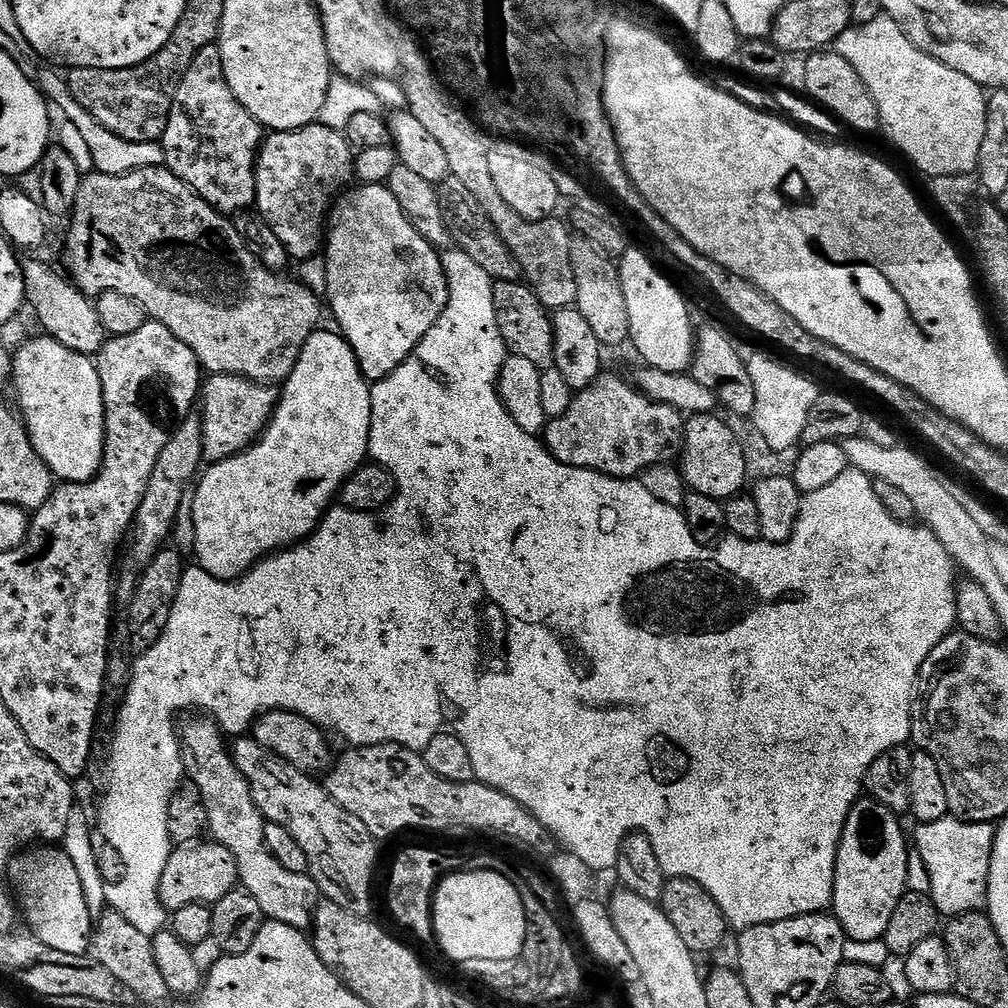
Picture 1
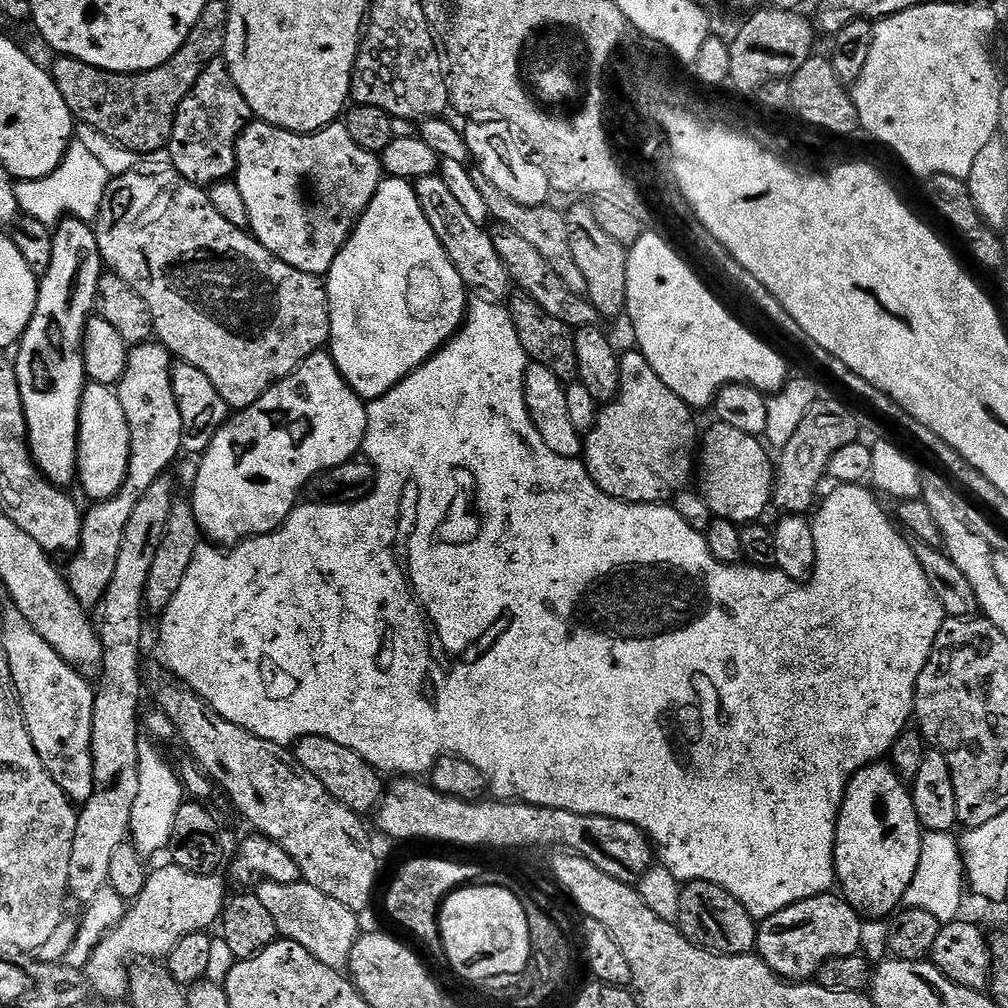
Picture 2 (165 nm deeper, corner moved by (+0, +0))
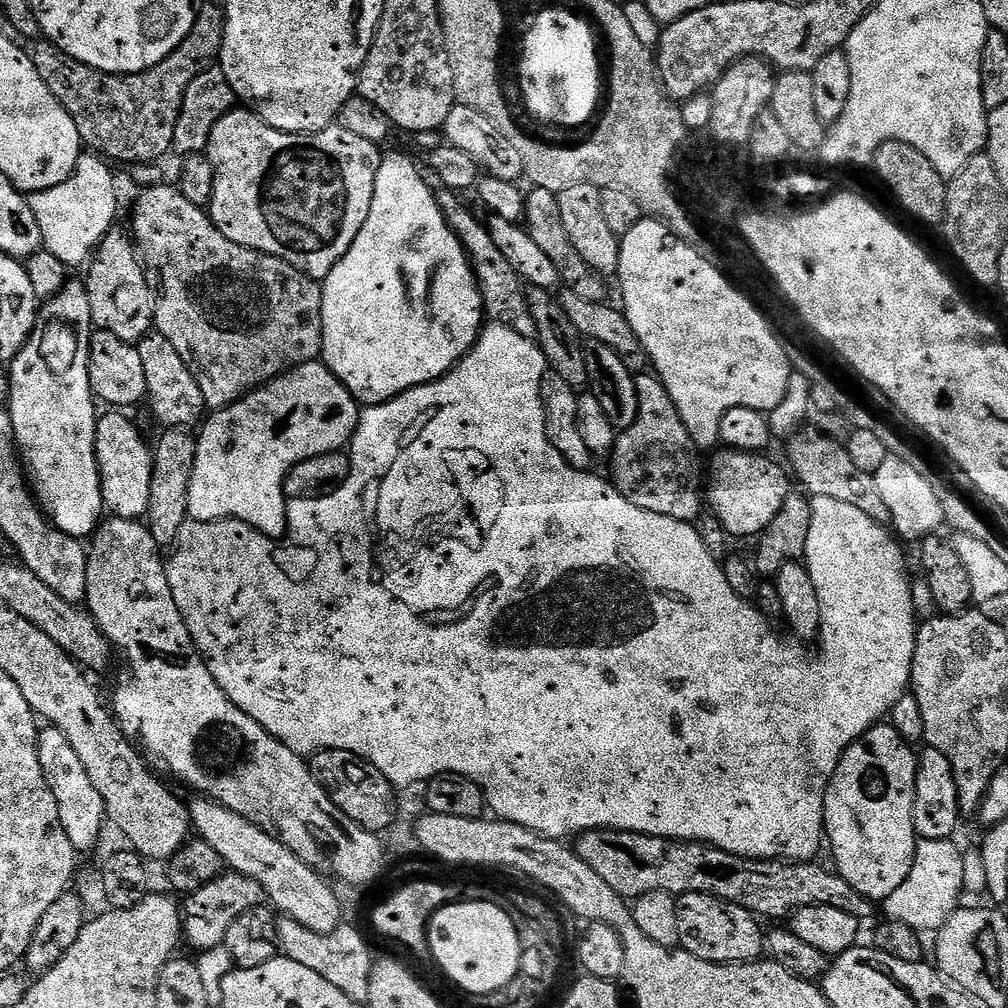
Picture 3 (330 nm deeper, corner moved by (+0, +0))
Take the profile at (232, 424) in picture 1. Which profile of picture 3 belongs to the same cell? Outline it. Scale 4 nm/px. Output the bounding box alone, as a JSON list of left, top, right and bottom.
[138,330,208,429]

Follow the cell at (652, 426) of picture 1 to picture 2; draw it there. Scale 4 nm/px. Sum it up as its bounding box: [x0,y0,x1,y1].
[582,350,698,504]

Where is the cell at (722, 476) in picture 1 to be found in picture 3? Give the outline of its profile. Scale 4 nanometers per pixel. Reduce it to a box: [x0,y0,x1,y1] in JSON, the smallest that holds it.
[706,448,792,539]

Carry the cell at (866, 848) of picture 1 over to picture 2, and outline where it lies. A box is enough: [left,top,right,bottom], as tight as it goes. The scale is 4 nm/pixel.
[836,763,922,921]

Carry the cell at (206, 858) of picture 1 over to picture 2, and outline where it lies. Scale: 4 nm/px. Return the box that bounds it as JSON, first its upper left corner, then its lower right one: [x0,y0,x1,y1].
[86,862,226,1001]

